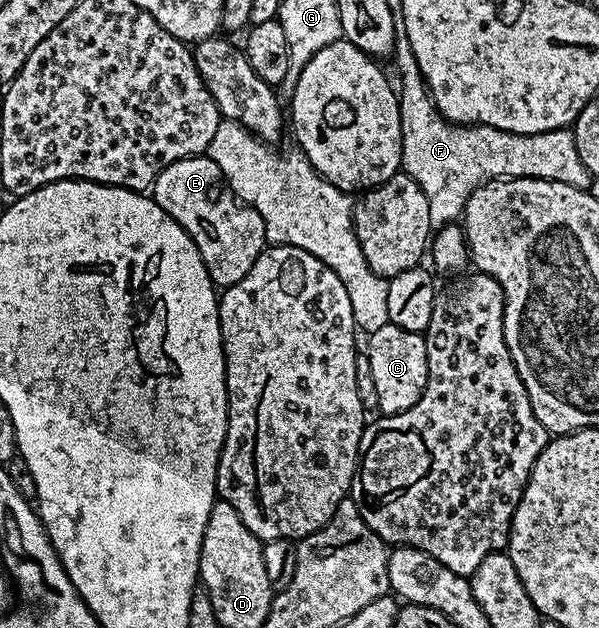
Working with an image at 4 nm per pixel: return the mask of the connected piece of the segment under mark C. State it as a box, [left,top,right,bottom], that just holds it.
[368,324,428,415]

